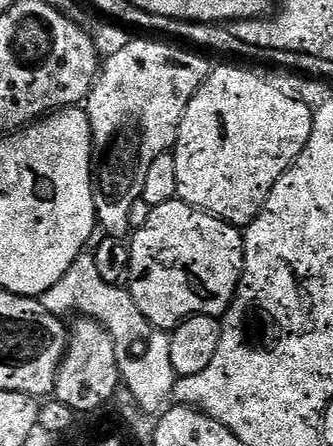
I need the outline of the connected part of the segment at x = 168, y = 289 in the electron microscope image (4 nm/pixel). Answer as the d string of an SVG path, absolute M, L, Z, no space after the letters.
M177 197L165 205L157 205L149 213L149 221L130 236L131 277L129 290L133 301L155 328L172 332L194 315L226 315L235 299L235 291L243 276L243 231L207 211L199 211Z

